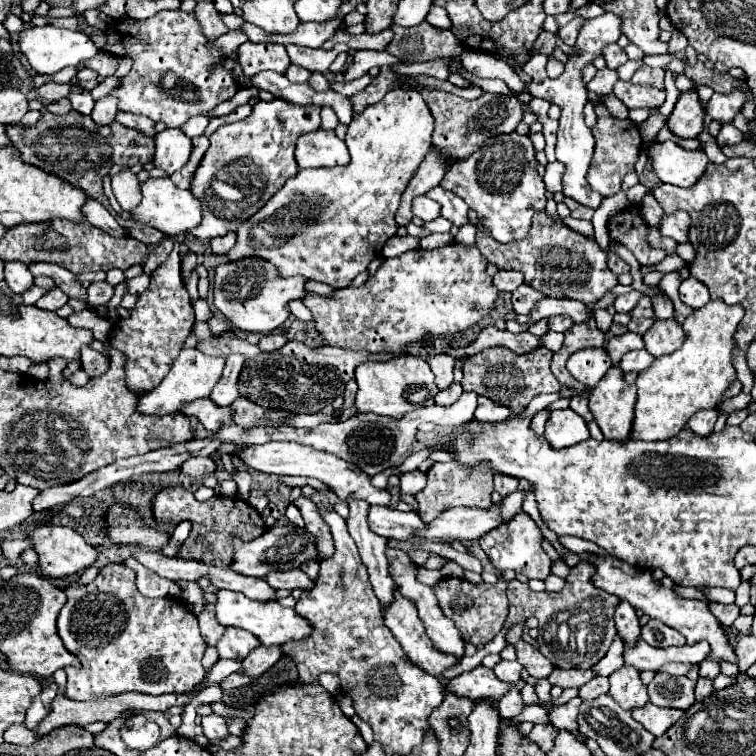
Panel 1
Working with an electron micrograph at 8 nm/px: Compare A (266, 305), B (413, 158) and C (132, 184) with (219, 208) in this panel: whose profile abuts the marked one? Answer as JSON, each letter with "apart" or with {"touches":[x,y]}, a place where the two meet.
{"A":"apart","B":{"touches":[267,202]},"C":"apart"}

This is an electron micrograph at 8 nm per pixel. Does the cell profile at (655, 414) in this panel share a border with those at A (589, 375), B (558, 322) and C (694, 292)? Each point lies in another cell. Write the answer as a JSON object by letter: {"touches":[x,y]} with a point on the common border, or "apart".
{"A":"apart","B":"apart","C":{"touches":[703,305]}}

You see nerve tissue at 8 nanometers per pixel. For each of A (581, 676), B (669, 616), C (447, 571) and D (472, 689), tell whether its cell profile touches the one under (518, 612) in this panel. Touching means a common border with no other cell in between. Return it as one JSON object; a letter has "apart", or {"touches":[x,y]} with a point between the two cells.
{"A":{"touches":[572,668]},"B":{"touches":[592,579]},"C":"apart","D":"apart"}

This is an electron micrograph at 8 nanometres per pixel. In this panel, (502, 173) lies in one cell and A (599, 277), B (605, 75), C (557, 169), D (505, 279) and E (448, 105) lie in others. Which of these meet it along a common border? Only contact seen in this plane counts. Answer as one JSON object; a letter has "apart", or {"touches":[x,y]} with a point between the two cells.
{"A":{"touches":[513,240]},"B":"apart","C":{"touches":[544,184]},"D":"apart","E":{"touches":[482,145]}}

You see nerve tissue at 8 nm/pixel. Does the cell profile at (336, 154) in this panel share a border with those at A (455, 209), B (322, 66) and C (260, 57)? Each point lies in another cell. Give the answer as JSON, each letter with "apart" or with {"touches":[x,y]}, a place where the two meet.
{"A":"apart","B":"apart","C":"apart"}

